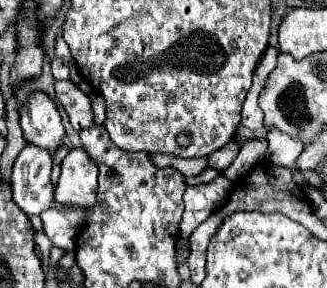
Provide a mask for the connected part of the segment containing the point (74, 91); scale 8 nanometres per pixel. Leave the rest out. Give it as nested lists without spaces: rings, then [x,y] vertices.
[[[71,80],[55,82],[55,92],[57,92],[57,100],[65,106],[75,130],[85,130],[93,126],[95,114],[93,114],[93,104],[89,94],[85,94]]]

